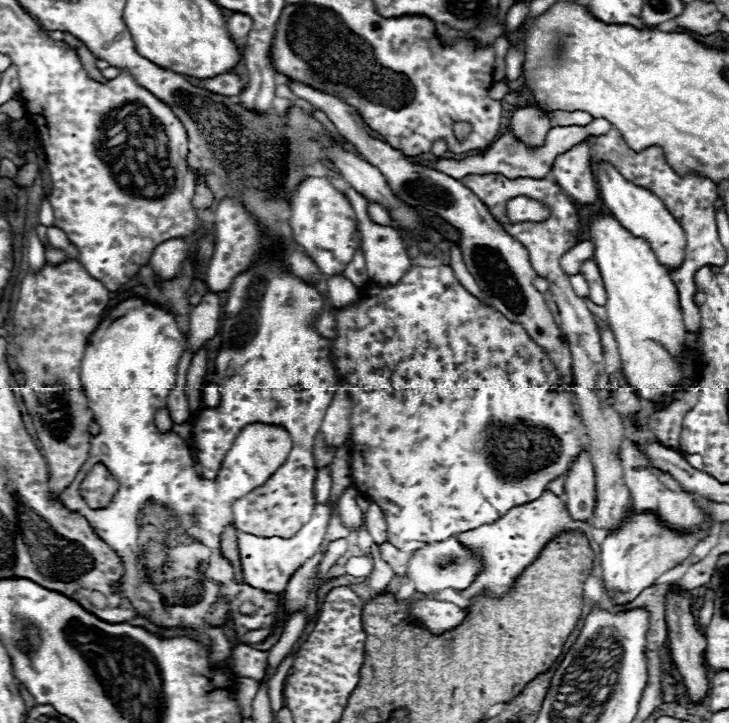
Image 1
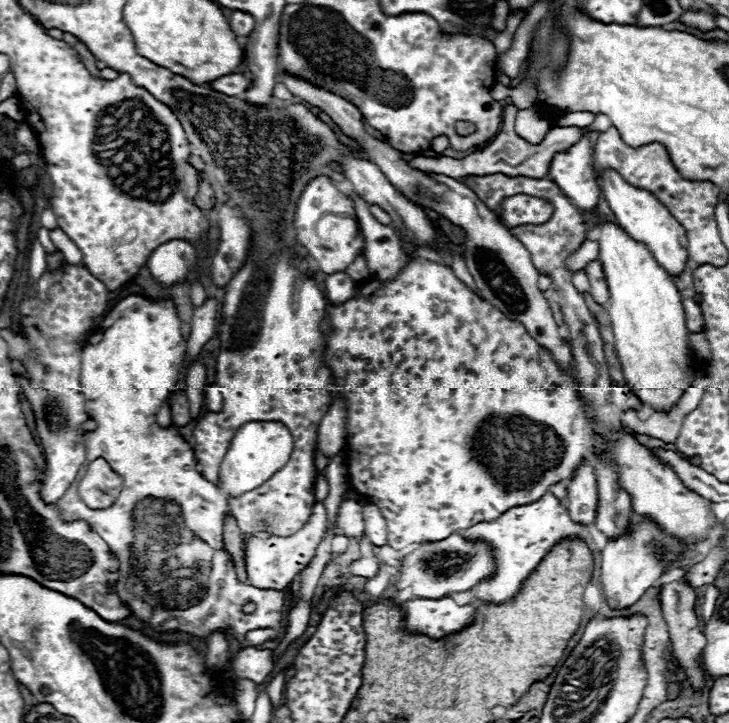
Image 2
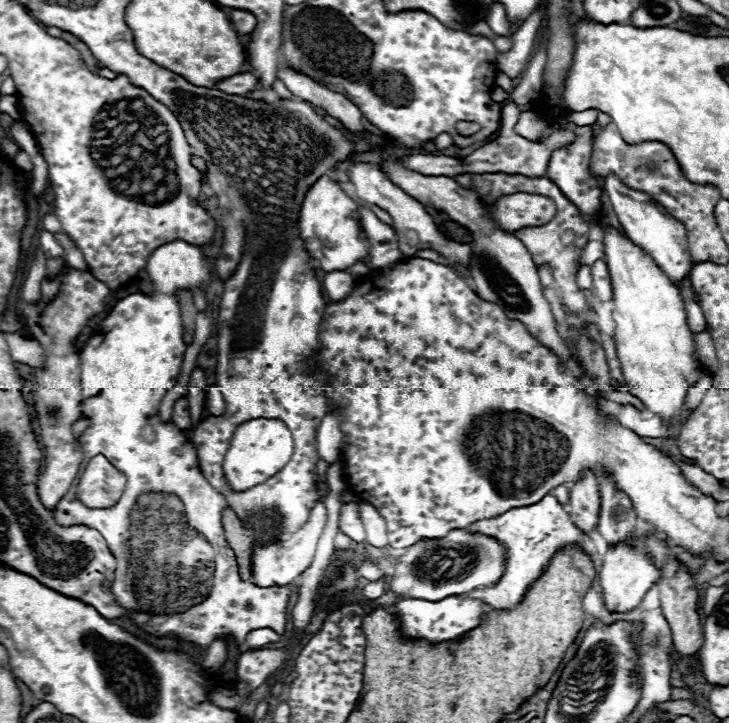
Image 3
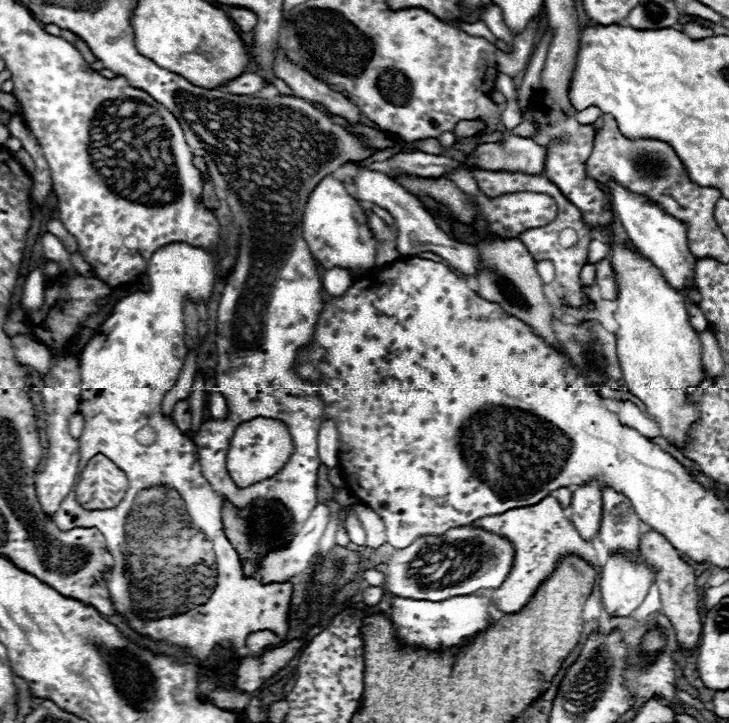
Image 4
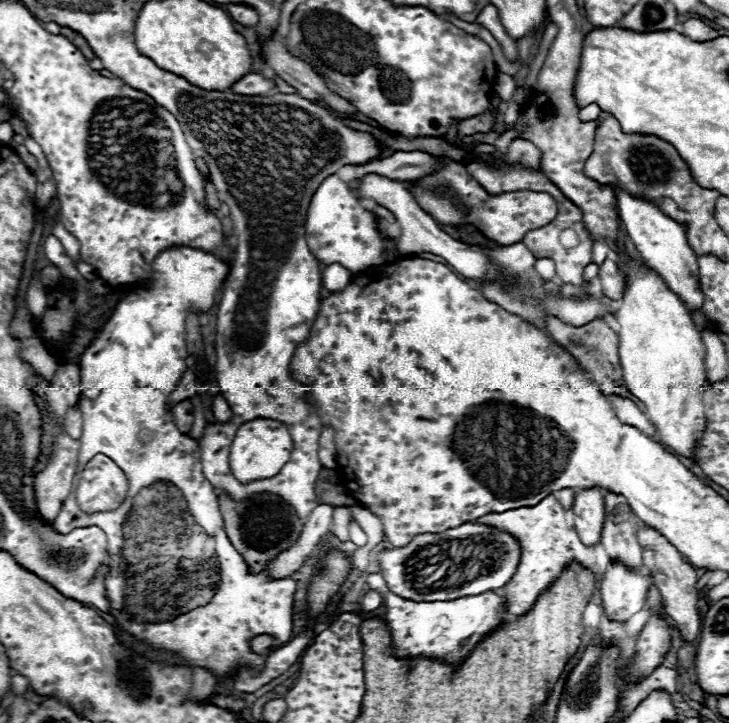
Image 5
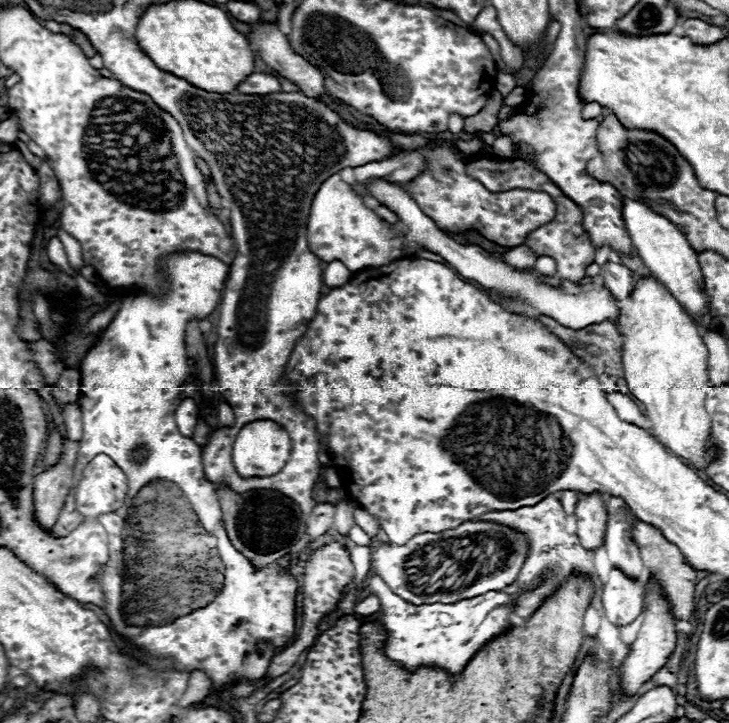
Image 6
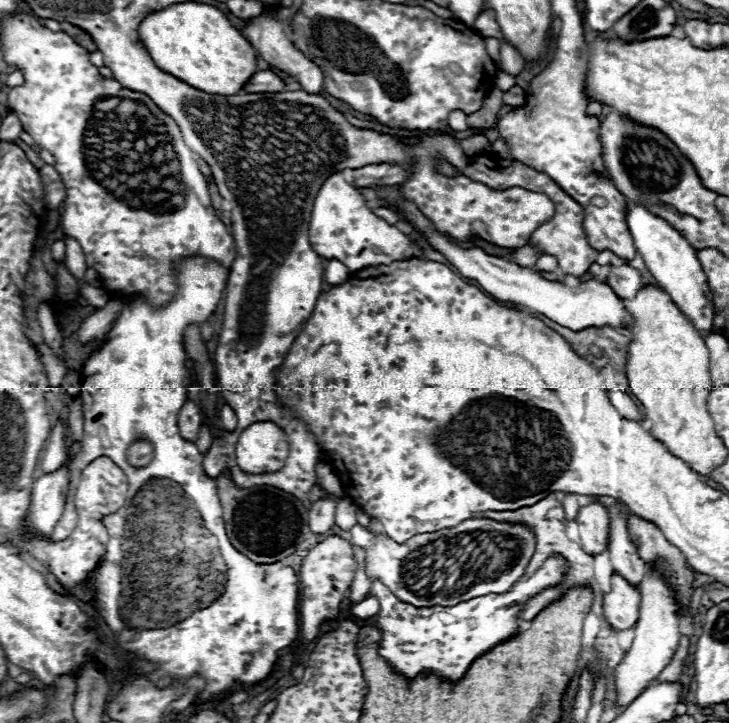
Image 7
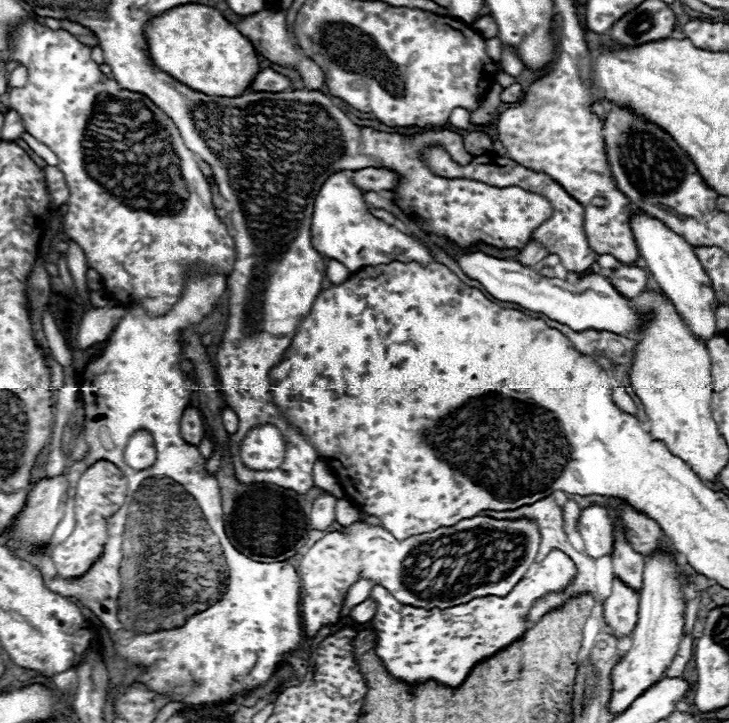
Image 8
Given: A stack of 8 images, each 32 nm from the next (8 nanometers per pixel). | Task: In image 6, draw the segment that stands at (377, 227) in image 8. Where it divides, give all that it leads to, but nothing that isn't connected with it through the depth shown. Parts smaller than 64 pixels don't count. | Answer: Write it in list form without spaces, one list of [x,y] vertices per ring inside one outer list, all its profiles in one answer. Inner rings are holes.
[[[332,174],[328,180],[324,180],[316,192],[306,224],[306,238],[310,250],[322,262],[330,264],[338,260],[350,272],[364,270],[368,266],[382,266],[410,256],[408,252],[402,252],[402,236],[392,234],[386,224],[362,204],[362,196],[358,196],[338,174]]]

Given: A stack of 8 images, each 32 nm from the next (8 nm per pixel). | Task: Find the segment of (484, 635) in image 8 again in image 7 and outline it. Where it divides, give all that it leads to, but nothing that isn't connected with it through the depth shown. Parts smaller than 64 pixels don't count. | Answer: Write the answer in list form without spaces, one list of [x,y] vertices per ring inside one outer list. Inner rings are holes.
[[[550,558],[530,580],[522,580],[506,594],[486,594],[454,606],[412,606],[400,602],[380,580],[372,580],[370,594],[378,598],[380,610],[376,614],[376,626],[384,632],[378,654],[382,654],[398,672],[406,676],[416,676],[422,670],[432,670],[450,680],[464,676],[468,666],[488,648],[506,640],[518,630],[516,614],[522,608],[522,602],[536,594],[538,590],[560,584],[560,560],[556,564]]]

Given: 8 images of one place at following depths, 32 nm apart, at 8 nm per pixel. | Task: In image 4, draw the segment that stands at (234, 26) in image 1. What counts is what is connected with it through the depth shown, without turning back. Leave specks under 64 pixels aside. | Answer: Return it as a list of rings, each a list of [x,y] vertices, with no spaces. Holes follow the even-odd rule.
[[[232,6],[228,14],[230,14],[230,18],[232,18],[232,22],[236,24],[238,30],[242,30],[242,32],[250,32],[250,30],[254,30],[254,26],[256,26],[256,14],[254,14],[252,10]]]

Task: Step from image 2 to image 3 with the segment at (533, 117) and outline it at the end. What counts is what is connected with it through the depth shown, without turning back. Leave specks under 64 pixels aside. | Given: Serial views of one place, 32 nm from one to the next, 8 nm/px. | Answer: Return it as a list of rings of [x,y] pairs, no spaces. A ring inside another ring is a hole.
[[[529,110],[520,114],[514,130],[518,135],[537,142],[546,127],[547,124],[540,120],[534,111]]]

